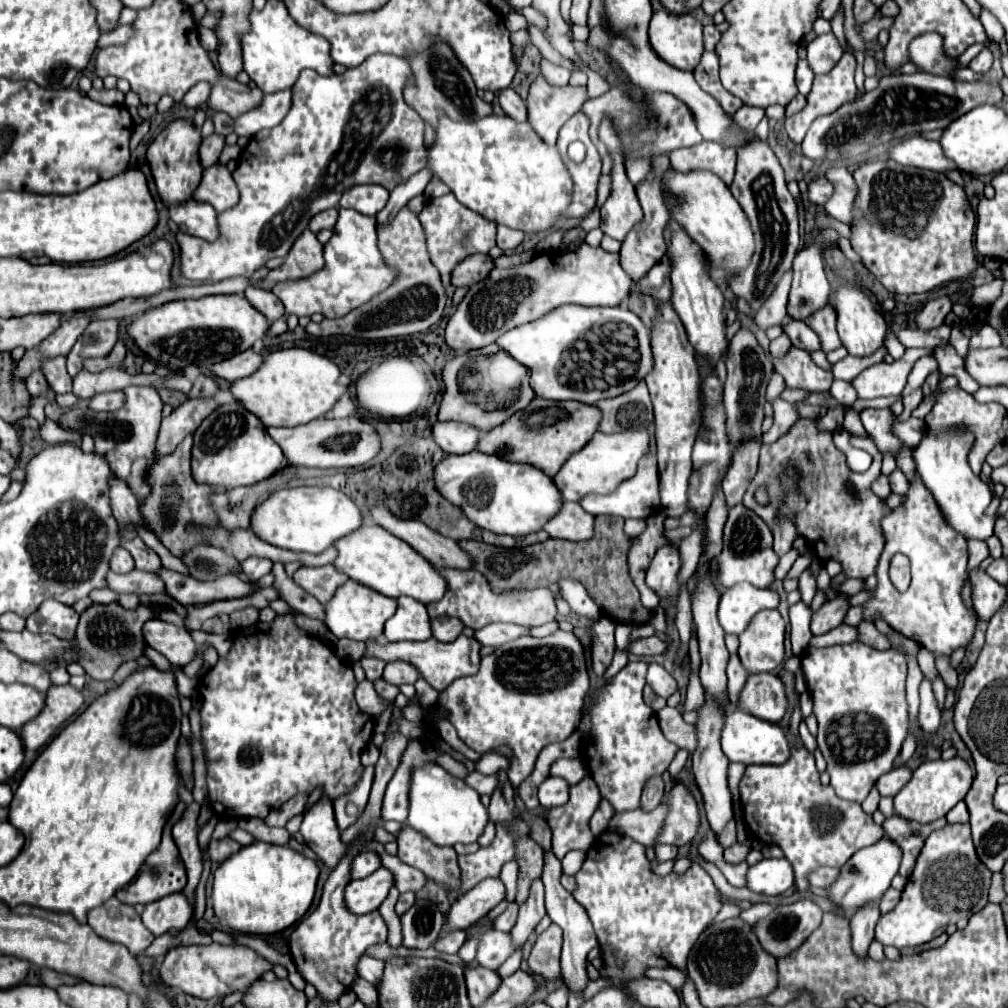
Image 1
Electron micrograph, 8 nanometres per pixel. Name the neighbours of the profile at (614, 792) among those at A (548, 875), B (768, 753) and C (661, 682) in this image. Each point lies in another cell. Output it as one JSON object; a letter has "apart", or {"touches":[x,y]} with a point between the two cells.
{"A":"apart","B":"apart","C":{"touches":[646,675]}}

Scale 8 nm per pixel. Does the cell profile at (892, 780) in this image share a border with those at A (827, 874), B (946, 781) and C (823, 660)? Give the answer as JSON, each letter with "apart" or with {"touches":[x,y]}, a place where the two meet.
{"A":"apart","B":{"touches":[904,785]},"C":{"touches":[883,774]}}

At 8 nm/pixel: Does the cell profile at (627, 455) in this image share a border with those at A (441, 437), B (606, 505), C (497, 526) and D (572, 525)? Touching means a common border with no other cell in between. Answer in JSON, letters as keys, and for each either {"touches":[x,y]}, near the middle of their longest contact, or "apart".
{"A":"apart","B":{"touches":[620,483]},"C":{"touches":[557,490]},"D":{"touches":[571,501]}}

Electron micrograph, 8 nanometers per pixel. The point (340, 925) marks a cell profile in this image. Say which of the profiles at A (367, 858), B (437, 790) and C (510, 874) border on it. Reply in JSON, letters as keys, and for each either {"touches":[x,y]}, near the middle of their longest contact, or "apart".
{"A":{"touches":[352,863]},"B":"apart","C":"apart"}

